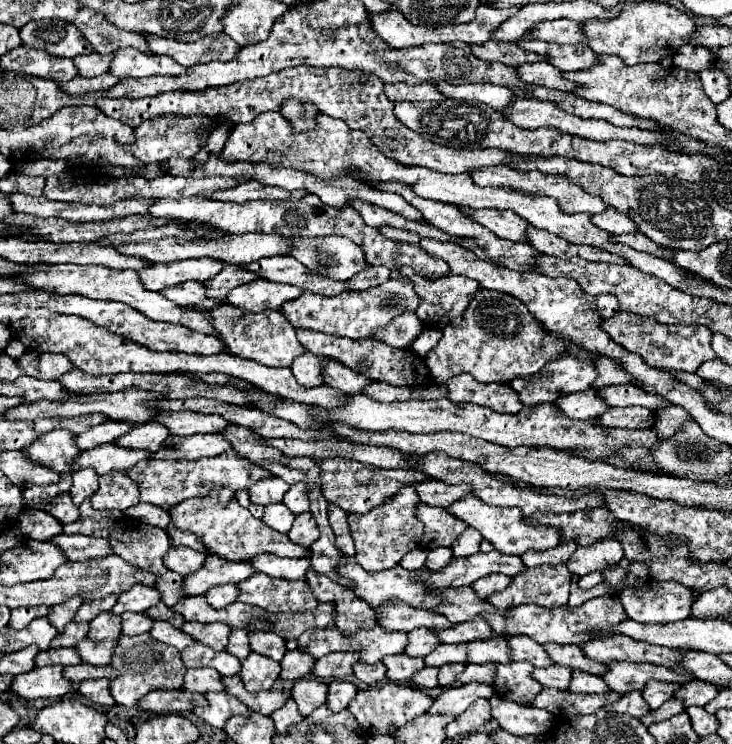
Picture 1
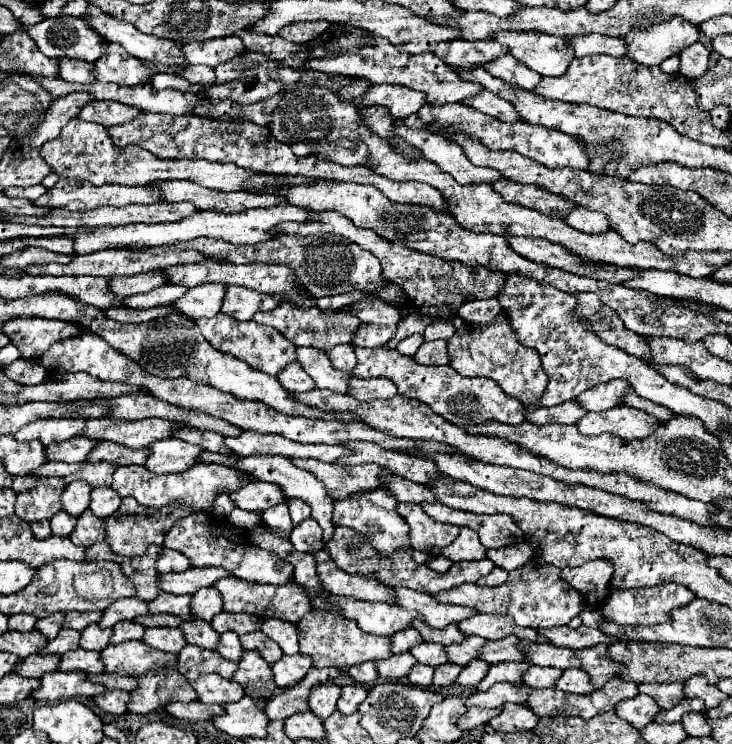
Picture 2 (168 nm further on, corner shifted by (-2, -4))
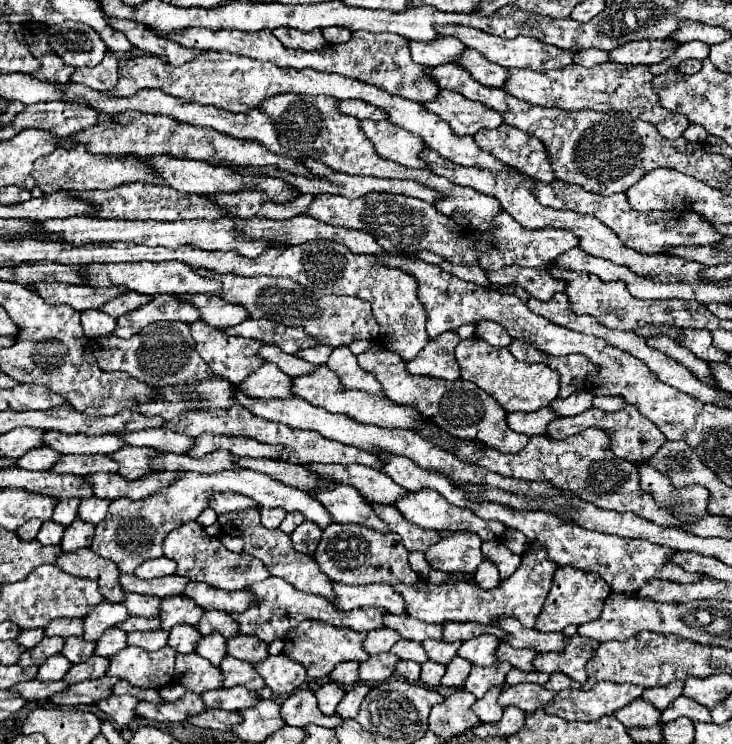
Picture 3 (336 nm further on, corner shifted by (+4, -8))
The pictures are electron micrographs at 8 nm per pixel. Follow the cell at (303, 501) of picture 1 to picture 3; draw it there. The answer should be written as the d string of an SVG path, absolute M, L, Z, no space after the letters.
M298 511L288 513L288 515L286 515L286 519L282 521L282 527L280 527L280 529L282 529L284 533L288 533L288 535L290 535L290 533L292 533L292 531L302 523L302 521L304 521L304 515L302 515L302 513L298 513Z

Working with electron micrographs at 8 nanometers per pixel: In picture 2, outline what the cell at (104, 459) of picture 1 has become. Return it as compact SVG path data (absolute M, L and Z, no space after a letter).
M48 461L44 463L44 467L38 467L36 471L32 471L32 475L40 475L40 477L62 477L64 483L72 483L76 479L86 481L92 487L110 487L112 485L112 475L116 471L116 465L112 467L112 463L54 463Z

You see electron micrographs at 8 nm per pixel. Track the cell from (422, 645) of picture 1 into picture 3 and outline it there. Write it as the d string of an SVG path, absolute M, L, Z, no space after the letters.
M384 627L382 631L368 631L368 637L366 637L366 651L370 655L378 655L378 653L388 653L392 649L392 645L396 645L402 637L398 635L398 631L394 629L388 629Z

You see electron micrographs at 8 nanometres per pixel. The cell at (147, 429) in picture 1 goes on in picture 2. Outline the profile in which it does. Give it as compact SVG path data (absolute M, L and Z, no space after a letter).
M98 443L96 451L88 455L86 461L90 463L114 463L114 465L142 465L148 457L148 447L146 449L130 449L118 443Z

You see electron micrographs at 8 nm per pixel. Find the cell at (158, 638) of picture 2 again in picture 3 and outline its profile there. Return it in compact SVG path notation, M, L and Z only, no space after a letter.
M140 631L140 633L130 633L128 635L128 645L136 645L144 651L158 651L166 647L168 643L168 631Z

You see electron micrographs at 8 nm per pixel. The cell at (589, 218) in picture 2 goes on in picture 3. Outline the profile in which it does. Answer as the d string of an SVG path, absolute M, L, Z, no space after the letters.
M508 213L498 215L494 219L494 231L490 235L474 235L474 243L478 243L478 249L482 251L480 267L488 271L496 271L504 265L518 265L518 267L540 267L550 265L550 259L556 259L562 251L568 251L578 245L578 237L570 229L524 229L520 223L516 223Z

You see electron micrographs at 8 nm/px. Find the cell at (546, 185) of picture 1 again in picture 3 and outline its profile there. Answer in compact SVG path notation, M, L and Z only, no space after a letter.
M360 121L360 127L374 143L376 153L384 159L396 161L410 169L428 167L428 163L420 157L420 153L426 151L426 143L422 143L418 135L412 135L390 121Z

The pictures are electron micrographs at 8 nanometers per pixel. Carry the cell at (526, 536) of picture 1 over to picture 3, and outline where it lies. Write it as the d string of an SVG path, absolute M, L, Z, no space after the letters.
M420 491L420 493L408 493L406 499L400 499L398 505L396 505L402 515L420 525L420 527L426 527L426 529L436 529L436 531L472 531L480 537L482 543L486 541L498 541L502 539L506 527L502 523L496 523L496 521L484 521L484 519L478 519L470 509L460 509L460 507L454 507L450 505L446 499L442 499L440 493L436 491Z

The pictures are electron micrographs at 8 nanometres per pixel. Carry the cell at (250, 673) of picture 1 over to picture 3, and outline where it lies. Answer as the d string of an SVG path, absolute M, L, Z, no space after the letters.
M226 655L224 661L220 663L220 669L224 673L224 687L242 685L242 687L250 689L252 693L262 695L266 685L264 685L264 679L254 669L254 665L246 663L246 661L238 661L238 659Z

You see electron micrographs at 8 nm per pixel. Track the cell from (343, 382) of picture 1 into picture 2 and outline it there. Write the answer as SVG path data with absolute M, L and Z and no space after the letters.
M298 347L296 355L302 369L314 379L318 389L330 389L334 393L348 391L348 375L332 367L326 351L312 347Z

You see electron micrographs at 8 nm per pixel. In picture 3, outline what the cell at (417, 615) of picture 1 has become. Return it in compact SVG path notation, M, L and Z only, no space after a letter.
M268 577L260 583L254 583L254 587L250 587L250 589L254 591L258 603L252 605L242 615L232 615L232 617L240 623L242 635L256 635L266 643L270 643L274 639L284 639L286 631L290 631L304 619L318 619L318 621L324 621L324 623L330 623L336 627L350 627L352 631L374 631L374 629L382 629L382 617L386 615L386 611L382 611L382 607L340 611L326 597L302 593L280 577Z

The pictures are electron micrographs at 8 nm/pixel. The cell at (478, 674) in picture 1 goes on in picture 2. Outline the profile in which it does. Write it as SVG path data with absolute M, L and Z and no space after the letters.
M472 659L472 663L468 663L462 673L456 677L456 683L458 685L464 685L464 687L476 687L484 675L488 673L488 663L484 663L482 659Z

